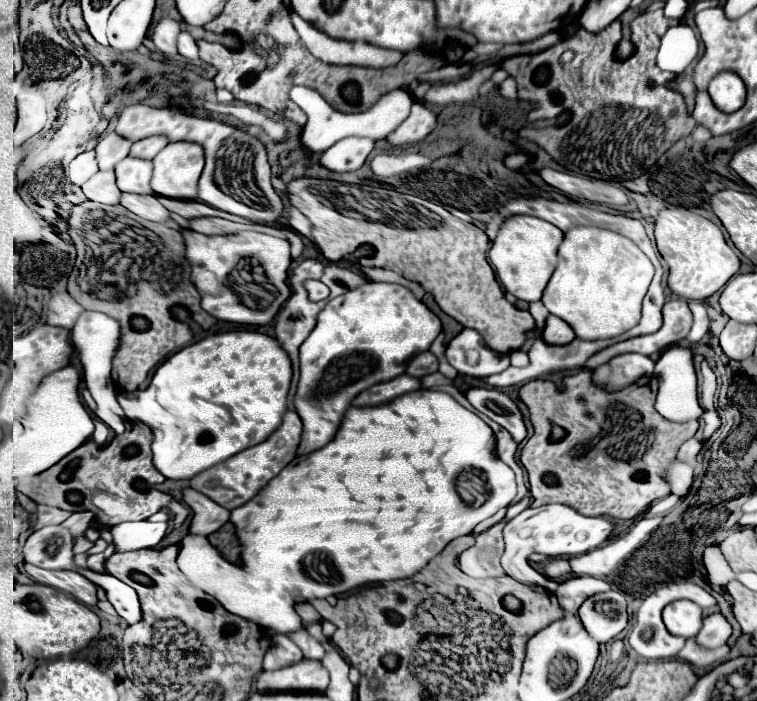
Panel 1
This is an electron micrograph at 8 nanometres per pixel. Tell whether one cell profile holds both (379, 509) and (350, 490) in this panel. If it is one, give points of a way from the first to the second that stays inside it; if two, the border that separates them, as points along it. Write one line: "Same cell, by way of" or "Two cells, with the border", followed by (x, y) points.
Same cell, by way of (365, 496)

